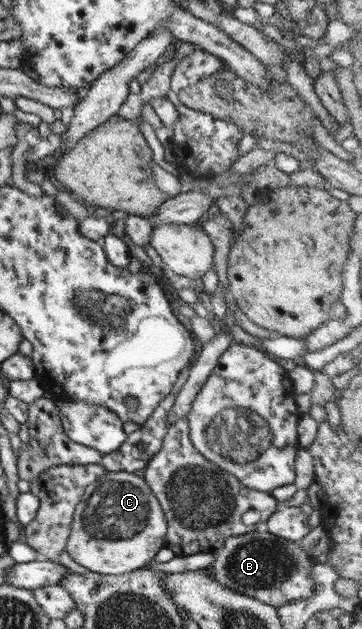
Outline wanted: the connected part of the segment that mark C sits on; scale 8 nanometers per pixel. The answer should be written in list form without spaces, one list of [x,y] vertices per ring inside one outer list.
[[[105,472],[85,487],[79,503],[75,505],[69,538],[63,551],[77,565],[85,567],[92,573],[119,576],[153,562],[157,551],[164,548],[165,535],[165,517],[144,479],[127,472]]]

